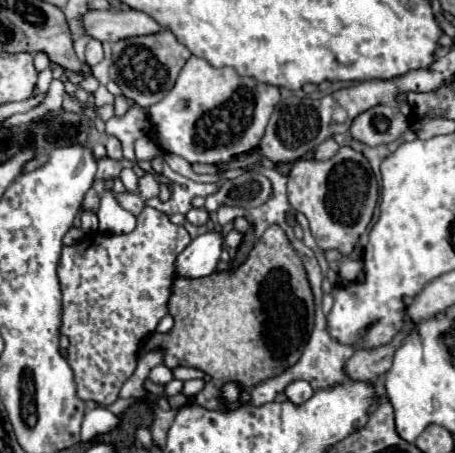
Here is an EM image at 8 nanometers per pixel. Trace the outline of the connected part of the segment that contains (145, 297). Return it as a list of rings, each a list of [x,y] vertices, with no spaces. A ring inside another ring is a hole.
[[[145,206],[143,212],[137,216],[137,228],[129,234],[123,234],[123,236],[115,236],[115,234],[101,234],[101,232],[95,232],[95,234],[87,234],[83,236],[75,246],[65,246],[63,248],[63,258],[59,262],[59,268],[57,268],[57,274],[59,274],[59,282],[61,282],[61,292],[63,292],[63,326],[61,326],[61,334],[65,334],[71,344],[69,344],[69,350],[67,350],[67,360],[75,372],[75,382],[77,382],[77,396],[81,400],[95,400],[103,406],[107,404],[113,404],[117,398],[119,398],[119,388],[123,386],[125,380],[129,380],[137,368],[137,350],[139,350],[139,344],[143,342],[143,338],[151,332],[155,332],[159,320],[167,314],[167,300],[171,296],[171,284],[173,284],[173,278],[175,278],[175,258],[177,254],[181,254],[187,244],[191,242],[191,236],[189,232],[183,228],[183,226],[177,226],[169,220],[167,214],[155,210],[155,208],[149,208]]]

